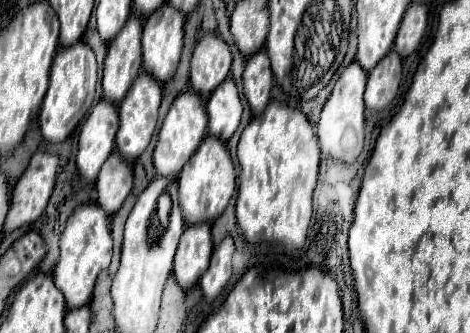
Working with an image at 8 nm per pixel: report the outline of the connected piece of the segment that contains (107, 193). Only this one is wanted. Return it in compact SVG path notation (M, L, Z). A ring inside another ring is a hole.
M111 153L97 177L99 205L107 211L107 215L119 211L119 207L131 193L131 187L133 187L131 167L121 159L119 153Z

